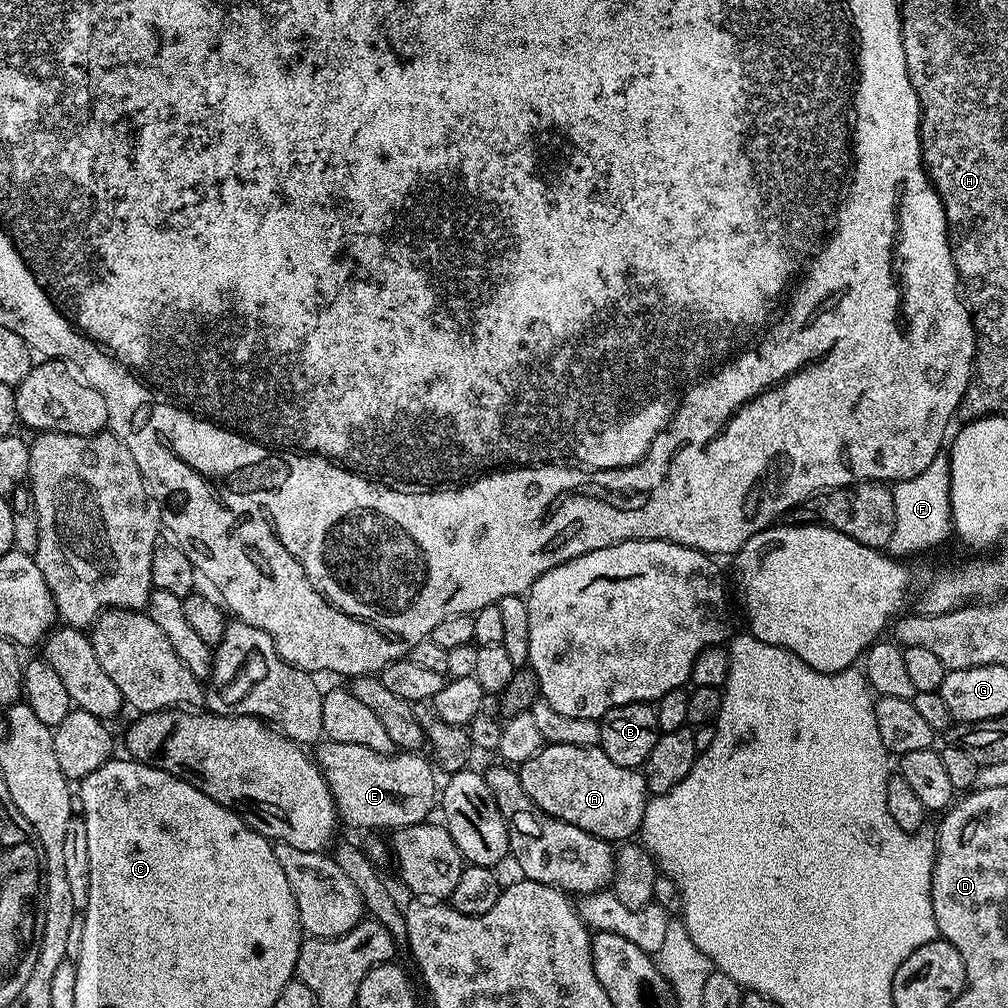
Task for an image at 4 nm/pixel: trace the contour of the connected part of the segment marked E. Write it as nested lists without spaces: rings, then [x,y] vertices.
[[[333,740],[321,743],[316,750],[314,759],[326,778],[339,819],[343,823],[345,820],[352,828],[395,830],[414,826],[425,823],[431,817],[428,815],[431,814],[432,807],[435,804],[437,807],[437,773],[427,759],[423,760],[423,755],[403,750],[389,754],[370,750],[370,746]]]

